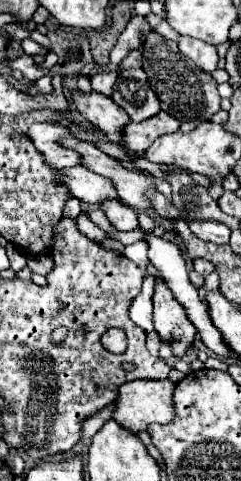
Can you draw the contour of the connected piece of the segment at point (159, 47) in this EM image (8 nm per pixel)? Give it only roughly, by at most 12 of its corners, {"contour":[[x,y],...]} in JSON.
{"contour":[[151,31],[143,69],[165,113],[199,125],[217,81]]}

